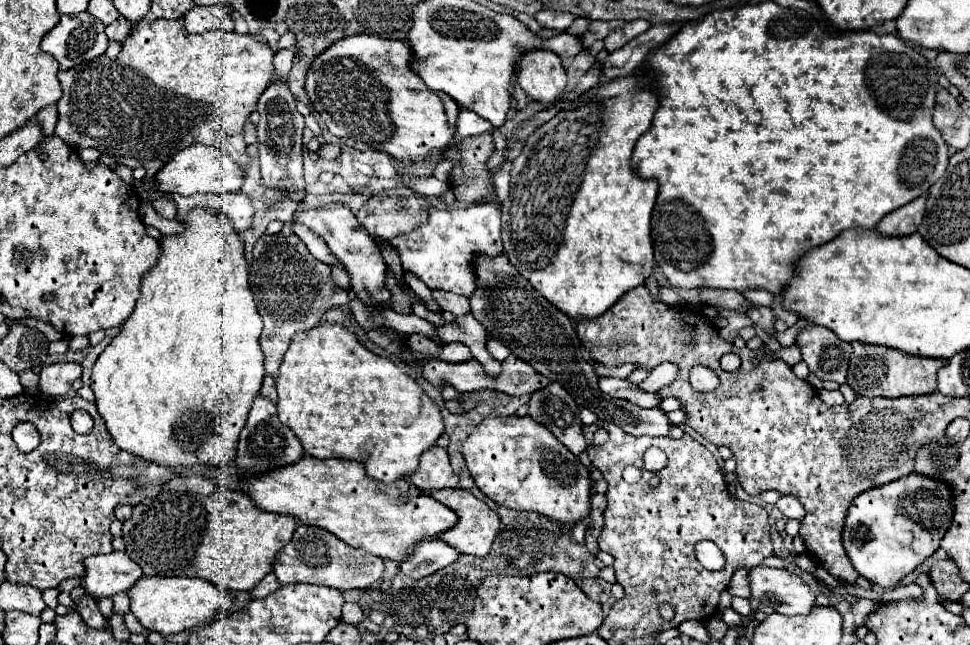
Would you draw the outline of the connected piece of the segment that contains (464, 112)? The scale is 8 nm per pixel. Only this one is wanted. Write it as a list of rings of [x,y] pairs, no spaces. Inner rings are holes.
[[[460,107],[460,115],[458,115],[458,121],[456,121],[456,133],[454,133],[454,139],[452,139],[452,147],[458,145],[460,139],[464,137],[470,137],[470,135],[480,135],[484,131],[492,131],[494,127],[482,119],[480,115],[476,115],[472,109],[466,109],[466,107]]]

